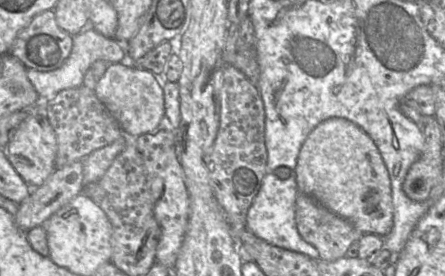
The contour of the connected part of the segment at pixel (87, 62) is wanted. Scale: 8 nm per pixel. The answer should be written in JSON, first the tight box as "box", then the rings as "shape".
{"box":[27,26,125,100],"shape":[[[93,26],[91,29],[82,30],[73,36],[73,46],[69,56],[63,64],[52,71],[43,72],[34,69],[27,69],[27,76],[41,100],[54,98],[60,91],[78,88],[84,82],[84,76],[88,69],[97,60],[104,60],[109,63],[120,63],[125,56],[123,44],[115,39],[109,39],[98,33]]]}

